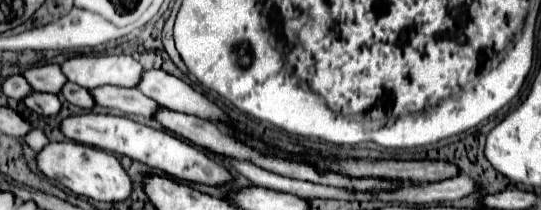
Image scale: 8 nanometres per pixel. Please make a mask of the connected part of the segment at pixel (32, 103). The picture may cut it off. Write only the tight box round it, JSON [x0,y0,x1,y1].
[22,90,60,116]

